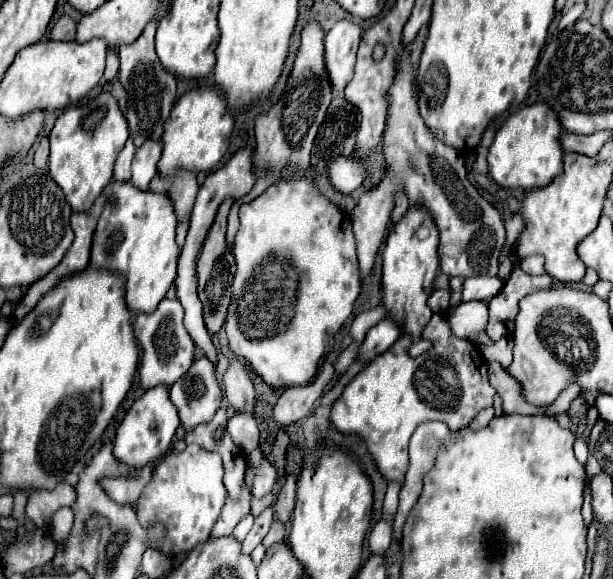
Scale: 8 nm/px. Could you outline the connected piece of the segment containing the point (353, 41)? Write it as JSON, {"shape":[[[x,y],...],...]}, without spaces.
{"shape":[[[338,21],[324,37],[324,63],[328,77],[334,89],[334,95],[340,95],[354,75],[356,49],[362,39],[362,27],[354,21]]]}

